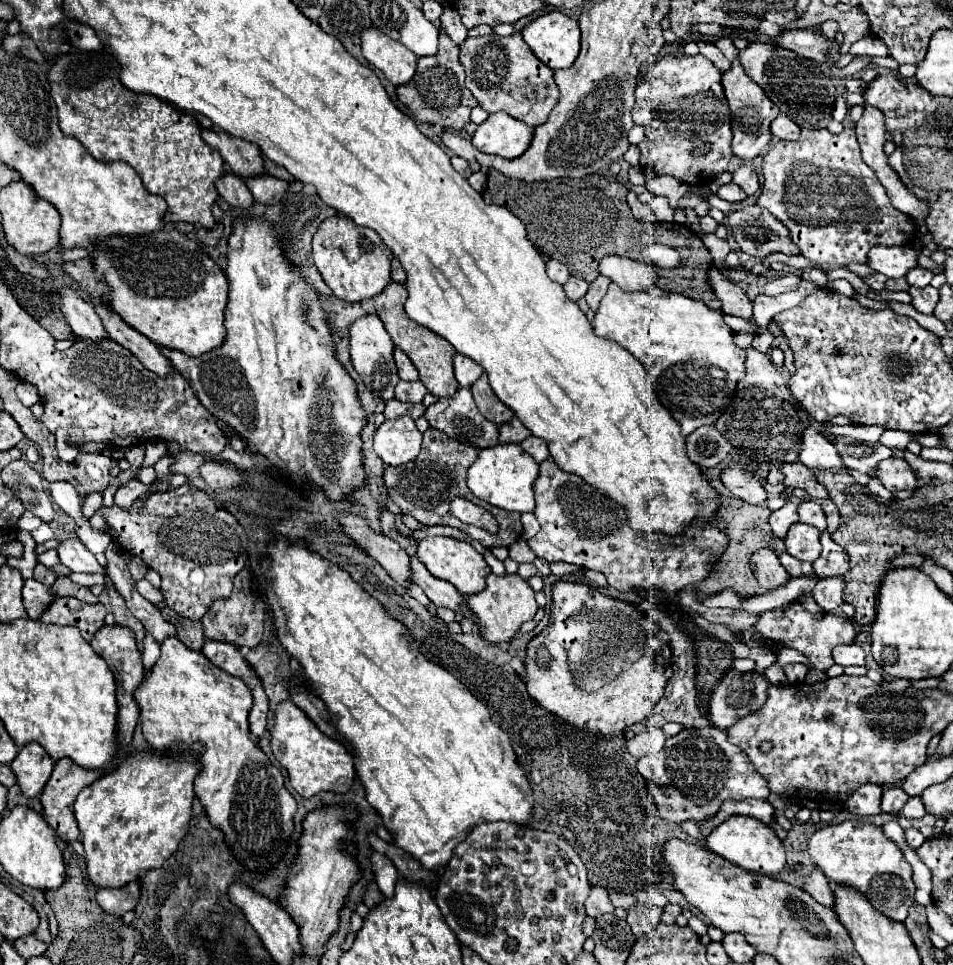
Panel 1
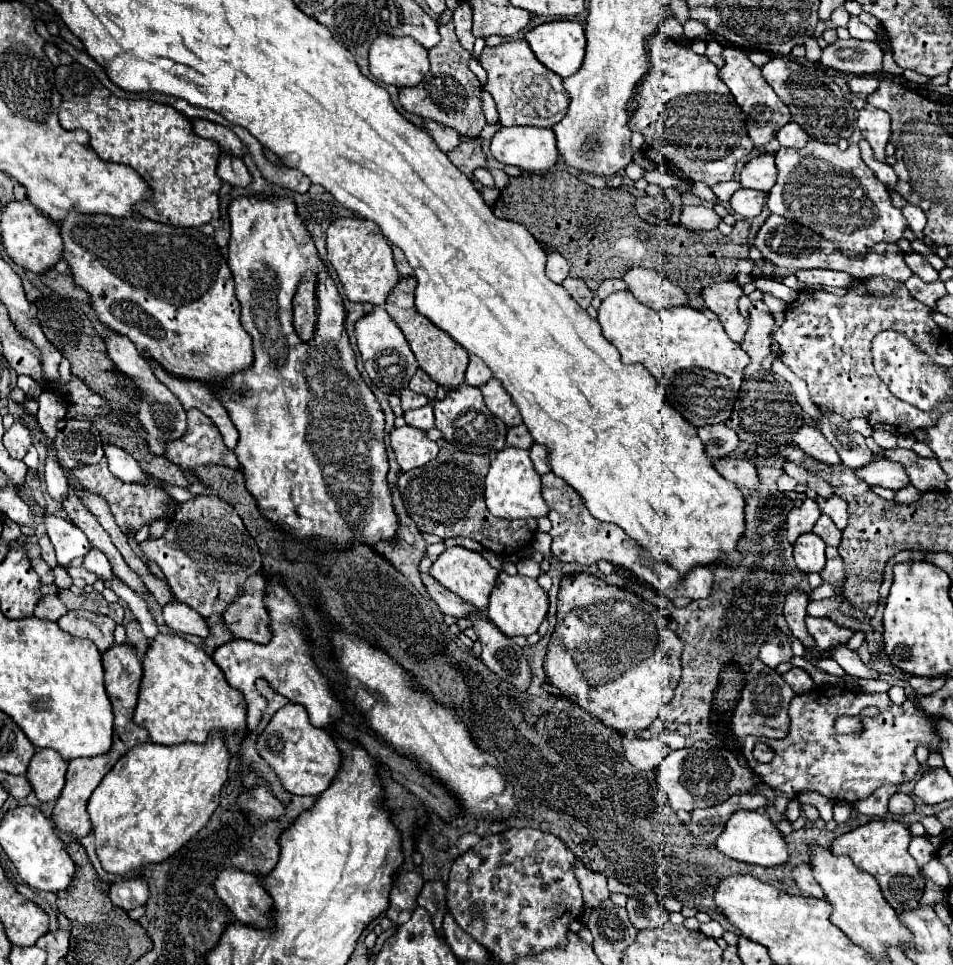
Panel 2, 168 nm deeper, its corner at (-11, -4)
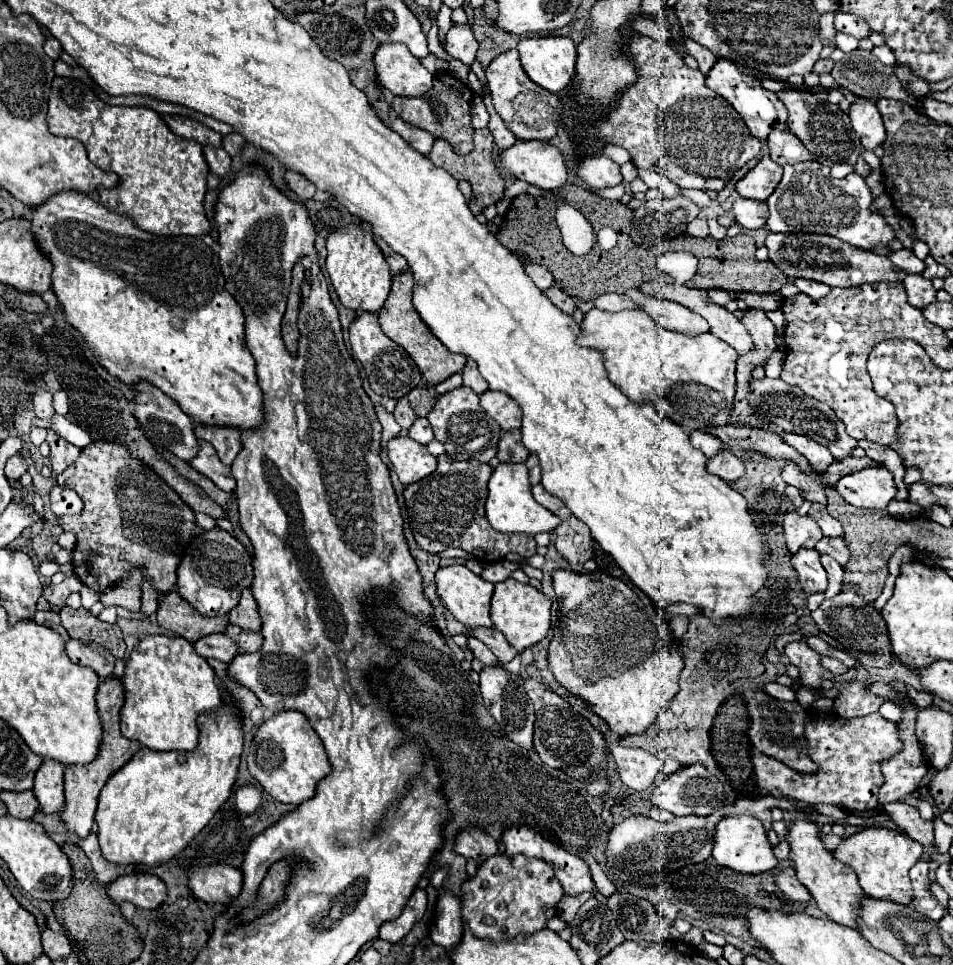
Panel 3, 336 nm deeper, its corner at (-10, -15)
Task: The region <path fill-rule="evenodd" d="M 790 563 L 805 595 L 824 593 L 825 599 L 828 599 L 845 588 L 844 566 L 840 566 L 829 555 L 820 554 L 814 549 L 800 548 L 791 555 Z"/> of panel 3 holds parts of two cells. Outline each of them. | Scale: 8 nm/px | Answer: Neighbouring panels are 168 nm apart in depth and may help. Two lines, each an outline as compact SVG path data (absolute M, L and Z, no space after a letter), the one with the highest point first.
M800 548L791 555L790 563L796 571L801 589L805 595L824 593L828 587L828 575L820 562L820 552L809 548Z
M820 554L820 562L823 568L827 571L828 575L828 587L824 592L825 599L832 598L841 592L841 589L845 588L844 566L840 566L835 559L826 554Z

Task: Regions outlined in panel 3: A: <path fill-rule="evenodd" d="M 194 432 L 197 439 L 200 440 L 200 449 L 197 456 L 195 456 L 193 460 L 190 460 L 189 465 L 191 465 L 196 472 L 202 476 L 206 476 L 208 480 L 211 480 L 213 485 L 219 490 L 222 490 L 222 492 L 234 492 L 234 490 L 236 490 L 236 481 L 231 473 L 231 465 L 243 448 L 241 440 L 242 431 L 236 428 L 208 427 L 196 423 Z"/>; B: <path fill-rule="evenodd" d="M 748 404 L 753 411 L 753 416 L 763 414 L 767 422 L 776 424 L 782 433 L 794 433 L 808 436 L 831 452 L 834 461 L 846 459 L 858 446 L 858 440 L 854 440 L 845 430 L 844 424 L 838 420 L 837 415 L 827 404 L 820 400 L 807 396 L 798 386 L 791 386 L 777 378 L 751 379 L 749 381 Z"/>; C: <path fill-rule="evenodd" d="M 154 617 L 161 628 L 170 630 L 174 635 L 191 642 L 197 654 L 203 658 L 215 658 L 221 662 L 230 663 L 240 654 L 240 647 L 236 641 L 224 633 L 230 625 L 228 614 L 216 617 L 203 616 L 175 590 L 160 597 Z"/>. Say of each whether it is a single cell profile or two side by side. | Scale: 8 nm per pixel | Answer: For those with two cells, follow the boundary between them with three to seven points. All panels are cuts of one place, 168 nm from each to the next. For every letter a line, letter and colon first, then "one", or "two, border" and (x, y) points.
A: two, border (200, 441), (202, 439), (206, 441), (213, 448), (217, 457), (230, 467)
B: one
C: two, border (223, 633), (218, 632), (204, 635), (192, 643)

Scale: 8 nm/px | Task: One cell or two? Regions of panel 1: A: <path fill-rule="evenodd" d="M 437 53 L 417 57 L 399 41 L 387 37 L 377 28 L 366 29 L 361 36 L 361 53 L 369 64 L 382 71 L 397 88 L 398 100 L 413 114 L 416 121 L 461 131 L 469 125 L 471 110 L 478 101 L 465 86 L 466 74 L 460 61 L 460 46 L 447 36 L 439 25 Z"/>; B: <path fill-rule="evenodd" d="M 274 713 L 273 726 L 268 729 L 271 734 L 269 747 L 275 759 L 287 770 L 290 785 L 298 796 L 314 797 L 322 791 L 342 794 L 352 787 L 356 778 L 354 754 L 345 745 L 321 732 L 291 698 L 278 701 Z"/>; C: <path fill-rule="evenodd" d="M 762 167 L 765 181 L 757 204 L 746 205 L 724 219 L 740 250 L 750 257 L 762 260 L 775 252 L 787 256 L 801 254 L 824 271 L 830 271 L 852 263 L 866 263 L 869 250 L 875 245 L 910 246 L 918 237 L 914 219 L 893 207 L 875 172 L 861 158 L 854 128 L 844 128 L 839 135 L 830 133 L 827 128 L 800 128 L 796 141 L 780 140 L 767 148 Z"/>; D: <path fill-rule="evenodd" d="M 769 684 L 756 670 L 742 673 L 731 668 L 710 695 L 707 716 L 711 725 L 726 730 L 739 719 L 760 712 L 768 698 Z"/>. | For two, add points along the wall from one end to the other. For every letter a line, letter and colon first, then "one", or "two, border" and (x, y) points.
A: two, border (418, 57), (412, 76), (406, 82), (396, 86)
B: one
C: two, border (756, 205), (758, 204), (766, 208), (789, 230), (789, 236), (798, 247), (800, 253)
D: one

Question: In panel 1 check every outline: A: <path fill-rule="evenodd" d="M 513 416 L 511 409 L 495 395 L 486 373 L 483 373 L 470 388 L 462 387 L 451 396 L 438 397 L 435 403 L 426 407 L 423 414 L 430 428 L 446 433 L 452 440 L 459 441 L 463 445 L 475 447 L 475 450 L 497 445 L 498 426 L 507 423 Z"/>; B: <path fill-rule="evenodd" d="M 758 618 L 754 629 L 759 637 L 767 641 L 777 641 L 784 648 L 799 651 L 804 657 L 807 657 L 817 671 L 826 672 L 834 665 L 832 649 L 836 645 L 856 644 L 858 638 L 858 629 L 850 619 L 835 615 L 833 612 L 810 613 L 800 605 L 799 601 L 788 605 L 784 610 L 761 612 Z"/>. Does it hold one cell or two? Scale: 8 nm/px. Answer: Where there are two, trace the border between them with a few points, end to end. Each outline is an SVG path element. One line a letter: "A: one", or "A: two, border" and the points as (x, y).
A: two, border (470, 388), (472, 398), (478, 410), (498, 425)
B: one

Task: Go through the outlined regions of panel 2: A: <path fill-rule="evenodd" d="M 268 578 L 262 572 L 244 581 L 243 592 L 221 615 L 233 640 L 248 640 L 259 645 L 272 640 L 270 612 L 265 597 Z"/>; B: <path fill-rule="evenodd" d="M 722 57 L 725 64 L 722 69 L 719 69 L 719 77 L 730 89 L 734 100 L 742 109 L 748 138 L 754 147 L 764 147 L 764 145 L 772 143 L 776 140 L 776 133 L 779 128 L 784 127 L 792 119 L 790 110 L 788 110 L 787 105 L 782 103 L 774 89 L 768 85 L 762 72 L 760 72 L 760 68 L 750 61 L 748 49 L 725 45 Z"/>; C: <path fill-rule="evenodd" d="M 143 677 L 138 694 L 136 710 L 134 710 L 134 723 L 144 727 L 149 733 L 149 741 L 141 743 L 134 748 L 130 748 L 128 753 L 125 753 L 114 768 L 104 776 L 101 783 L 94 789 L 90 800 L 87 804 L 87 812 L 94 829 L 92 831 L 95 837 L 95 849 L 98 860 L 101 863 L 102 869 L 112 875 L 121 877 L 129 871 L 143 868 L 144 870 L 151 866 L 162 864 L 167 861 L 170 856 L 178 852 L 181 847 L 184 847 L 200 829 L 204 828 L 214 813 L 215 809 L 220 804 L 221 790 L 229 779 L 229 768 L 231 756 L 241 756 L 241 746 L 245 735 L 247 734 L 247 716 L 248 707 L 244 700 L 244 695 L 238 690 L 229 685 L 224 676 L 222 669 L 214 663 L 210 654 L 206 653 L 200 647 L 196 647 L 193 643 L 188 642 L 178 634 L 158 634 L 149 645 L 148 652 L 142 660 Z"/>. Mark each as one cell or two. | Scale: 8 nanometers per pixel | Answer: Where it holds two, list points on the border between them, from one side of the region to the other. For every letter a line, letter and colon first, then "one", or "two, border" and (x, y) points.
A: one
B: one
C: two, border (149, 740), (163, 745), (186, 741), (200, 743), (214, 729), (231, 755)

